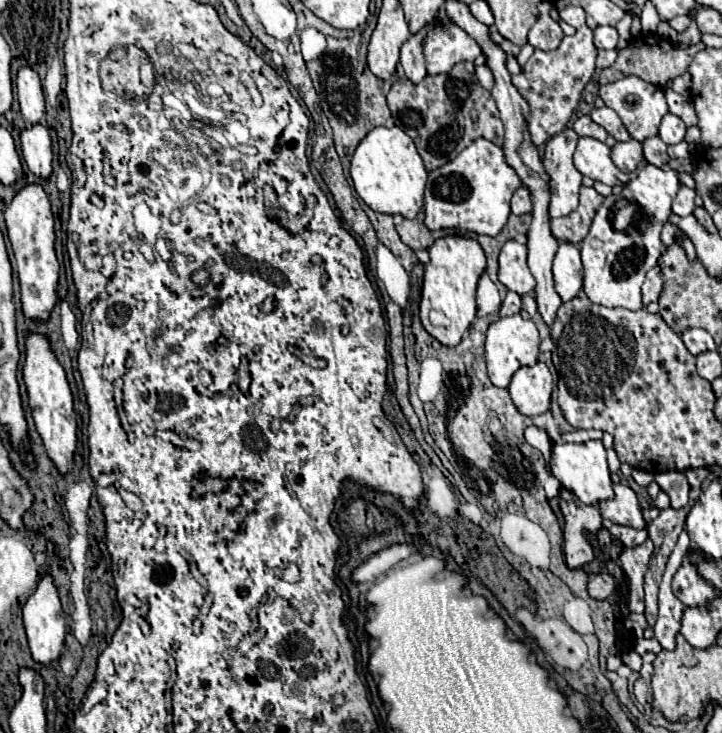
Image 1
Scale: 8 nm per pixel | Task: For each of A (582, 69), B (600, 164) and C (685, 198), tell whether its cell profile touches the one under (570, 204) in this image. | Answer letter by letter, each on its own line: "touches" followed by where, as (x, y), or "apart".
A: touches (555, 134)
B: touches (573, 158)
C: apart

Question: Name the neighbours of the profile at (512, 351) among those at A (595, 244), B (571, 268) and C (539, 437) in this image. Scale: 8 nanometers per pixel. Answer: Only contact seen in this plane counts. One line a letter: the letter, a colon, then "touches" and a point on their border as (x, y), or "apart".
A: apart
B: apart
C: apart

